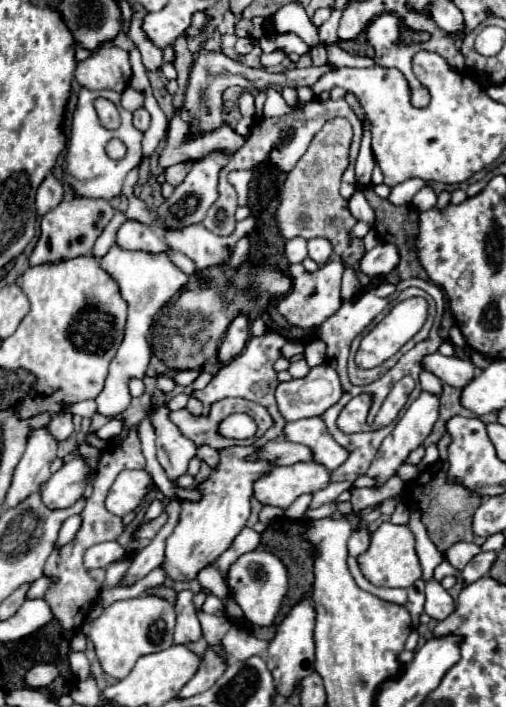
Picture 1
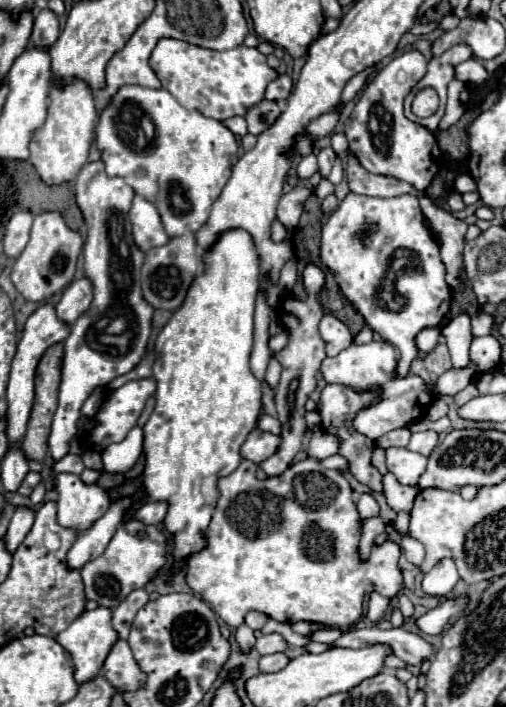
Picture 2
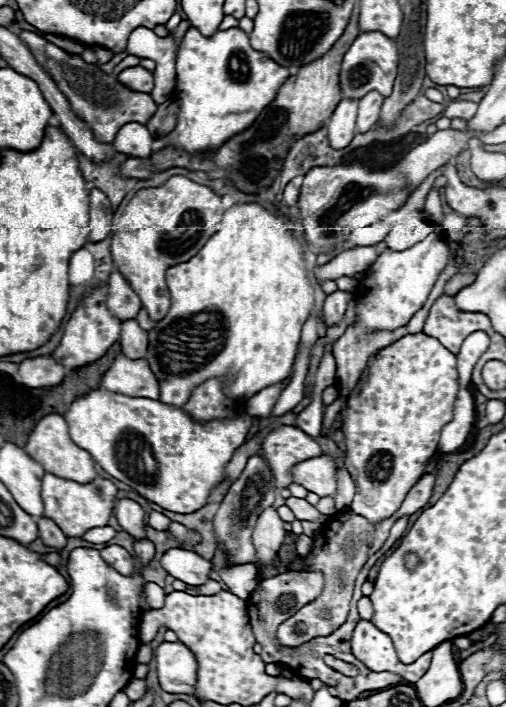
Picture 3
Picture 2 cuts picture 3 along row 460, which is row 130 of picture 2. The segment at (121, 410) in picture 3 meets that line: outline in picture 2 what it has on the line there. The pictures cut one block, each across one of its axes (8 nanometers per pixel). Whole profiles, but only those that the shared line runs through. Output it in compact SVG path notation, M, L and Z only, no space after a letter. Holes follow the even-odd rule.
M124 86L112 98L112 104L100 114L96 126L96 142L106 160L108 176L122 176L136 194L156 204L162 224L170 238L186 232L198 232L208 220L214 200L220 196L230 172L238 160L238 144L234 134L222 122L202 116L198 110L186 110L168 90L150 90L142 86Z

